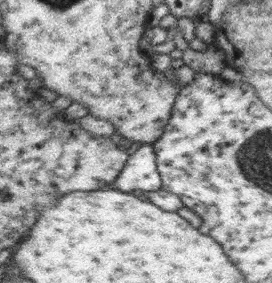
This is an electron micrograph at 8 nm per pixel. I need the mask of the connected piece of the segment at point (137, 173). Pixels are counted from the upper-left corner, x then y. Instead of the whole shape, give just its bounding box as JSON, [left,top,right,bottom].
[103,144,162,193]

